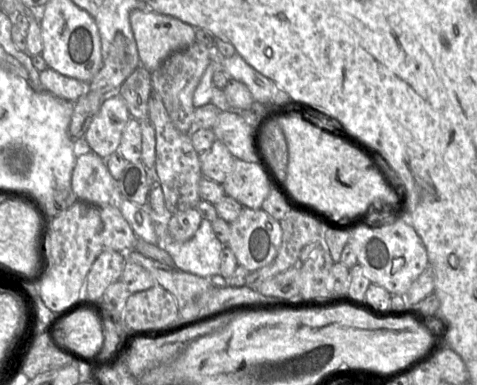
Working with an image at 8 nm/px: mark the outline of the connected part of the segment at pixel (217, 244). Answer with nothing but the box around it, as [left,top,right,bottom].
[165,218,224,278]

